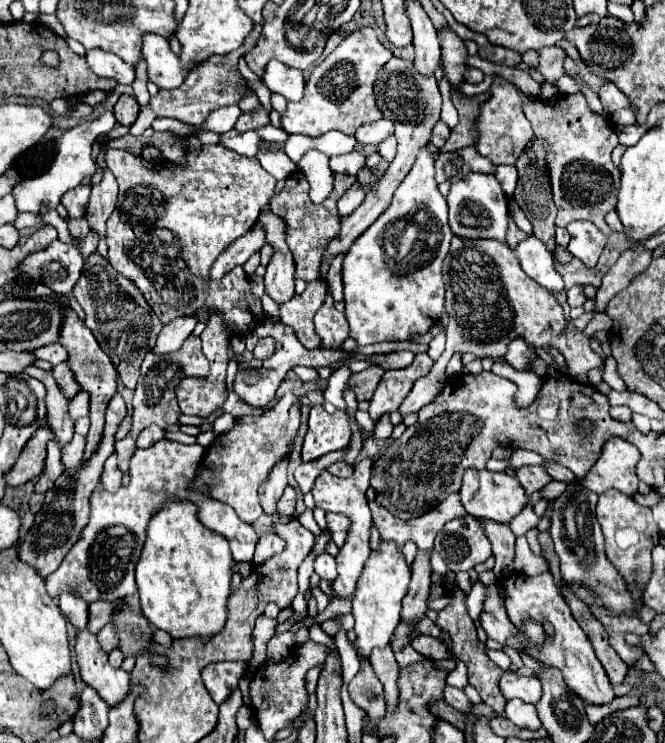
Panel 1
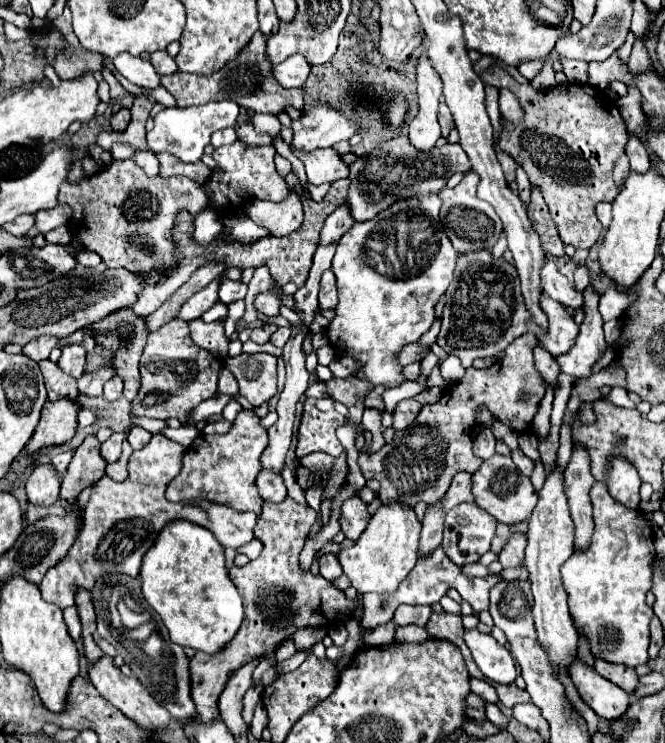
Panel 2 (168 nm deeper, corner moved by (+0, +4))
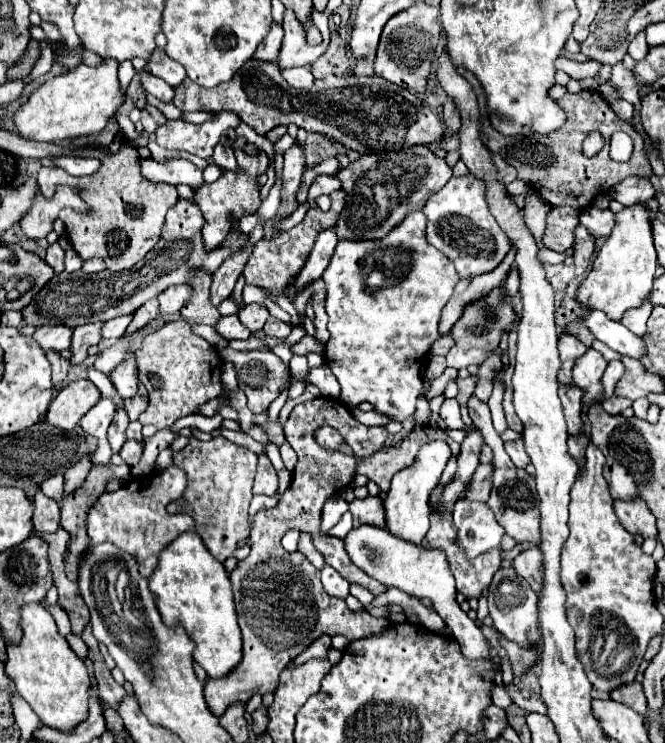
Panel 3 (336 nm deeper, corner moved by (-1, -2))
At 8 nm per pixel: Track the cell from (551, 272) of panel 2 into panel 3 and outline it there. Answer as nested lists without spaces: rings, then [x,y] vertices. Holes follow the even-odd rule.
[[[594,310],[590,314],[584,312],[582,320],[600,342],[608,344],[618,354],[630,356],[630,358],[636,358],[636,360],[640,360],[640,358],[644,358],[644,354],[648,354],[644,340],[640,336],[636,336],[634,332],[630,332],[622,322],[614,322],[598,310]]]

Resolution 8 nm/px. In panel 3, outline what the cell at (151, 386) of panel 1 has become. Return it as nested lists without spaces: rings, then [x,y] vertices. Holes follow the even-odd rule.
[[[168,322],[158,332],[146,336],[142,340],[142,346],[136,350],[136,358],[138,358],[140,382],[146,386],[148,396],[150,396],[150,404],[148,404],[146,412],[140,414],[140,422],[154,424],[158,430],[172,426],[178,418],[192,414],[192,410],[196,410],[200,404],[212,400],[212,392],[204,392],[204,390],[222,390],[222,380],[220,380],[222,358],[220,358],[220,354],[204,338],[196,336],[186,322]]]

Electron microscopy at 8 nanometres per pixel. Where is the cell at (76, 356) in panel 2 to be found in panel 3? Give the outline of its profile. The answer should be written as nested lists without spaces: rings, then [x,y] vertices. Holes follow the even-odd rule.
[[[90,322],[90,324],[84,324],[84,326],[78,326],[74,330],[74,336],[72,336],[72,358],[70,362],[72,364],[80,364],[86,356],[88,356],[88,346],[90,344],[98,344],[102,340],[102,324],[104,322]]]

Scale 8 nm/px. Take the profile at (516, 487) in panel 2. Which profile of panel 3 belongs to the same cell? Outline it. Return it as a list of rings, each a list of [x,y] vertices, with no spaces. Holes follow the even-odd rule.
[[[474,394],[468,400],[468,412],[472,422],[482,430],[486,444],[494,450],[494,460],[492,464],[496,466],[494,470],[494,488],[488,500],[488,506],[494,510],[498,524],[506,530],[508,536],[512,536],[520,544],[536,544],[540,542],[540,510],[536,510],[536,482],[534,476],[530,476],[526,470],[520,470],[518,466],[512,464],[504,450],[504,442],[500,434],[494,430],[492,420],[490,420],[490,408],[486,402],[480,402]]]

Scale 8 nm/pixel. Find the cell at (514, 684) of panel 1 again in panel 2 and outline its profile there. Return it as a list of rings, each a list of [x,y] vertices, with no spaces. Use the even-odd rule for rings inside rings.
[[[465,630],[465,642],[477,662],[479,670],[497,684],[511,684],[515,682],[515,660],[511,652],[495,642],[493,636],[481,634],[475,630]]]

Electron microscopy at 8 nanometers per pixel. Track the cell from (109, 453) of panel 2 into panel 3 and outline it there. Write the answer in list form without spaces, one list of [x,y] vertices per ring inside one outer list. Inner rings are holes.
[[[120,408],[114,414],[114,420],[108,428],[108,440],[110,440],[110,446],[112,446],[114,454],[118,454],[122,444],[126,442],[126,428],[128,428],[128,414],[124,412],[124,408]]]

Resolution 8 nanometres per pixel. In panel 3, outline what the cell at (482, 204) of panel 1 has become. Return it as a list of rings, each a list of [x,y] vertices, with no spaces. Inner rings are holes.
[[[470,172],[460,178],[452,176],[446,186],[426,202],[422,212],[428,218],[428,242],[454,262],[460,278],[474,278],[492,272],[504,260],[512,246],[512,242],[508,242],[508,236],[490,212],[486,200],[486,182]]]

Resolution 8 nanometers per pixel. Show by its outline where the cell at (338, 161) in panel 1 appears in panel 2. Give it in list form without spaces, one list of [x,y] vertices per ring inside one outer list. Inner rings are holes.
[[[291,146],[291,150],[303,162],[307,170],[307,180],[311,184],[335,182],[349,176],[349,164],[343,162],[341,154],[335,148],[317,148],[315,152],[299,152],[299,148]]]

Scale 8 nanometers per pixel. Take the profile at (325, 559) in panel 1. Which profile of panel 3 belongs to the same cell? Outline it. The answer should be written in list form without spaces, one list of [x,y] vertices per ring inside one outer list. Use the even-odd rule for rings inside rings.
[[[328,564],[322,568],[322,586],[330,596],[336,596],[336,598],[346,598],[350,594],[348,592],[350,584]]]

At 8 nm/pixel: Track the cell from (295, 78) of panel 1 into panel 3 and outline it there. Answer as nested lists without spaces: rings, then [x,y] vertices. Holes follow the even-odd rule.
[[[300,66],[300,68],[286,68],[282,70],[284,80],[292,86],[292,88],[308,88],[314,82],[314,76],[310,72],[310,66]]]

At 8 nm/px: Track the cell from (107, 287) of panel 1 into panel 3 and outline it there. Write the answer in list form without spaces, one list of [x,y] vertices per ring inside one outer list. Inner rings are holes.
[[[140,384],[136,396],[124,400],[124,408],[126,408],[130,420],[138,420],[138,416],[146,410],[146,406],[148,406],[148,392],[146,392],[144,384]]]

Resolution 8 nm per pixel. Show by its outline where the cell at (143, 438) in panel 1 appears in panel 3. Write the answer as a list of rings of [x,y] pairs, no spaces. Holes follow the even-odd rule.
[[[126,440],[126,444],[120,450],[120,456],[122,456],[122,460],[126,464],[134,466],[140,460],[140,456],[142,456],[142,444],[136,442],[136,440]]]

